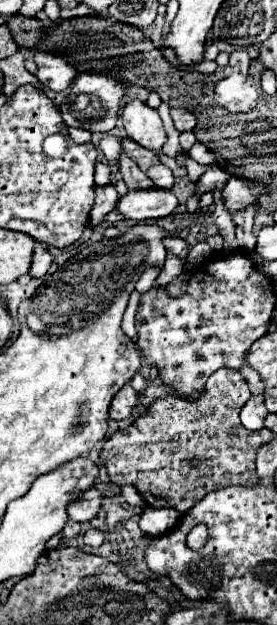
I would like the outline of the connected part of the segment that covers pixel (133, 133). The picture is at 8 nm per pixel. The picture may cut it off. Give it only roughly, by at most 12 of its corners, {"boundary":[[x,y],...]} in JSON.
{"boundary":[[133,99],[121,109],[127,137],[159,153],[161,117]]}

